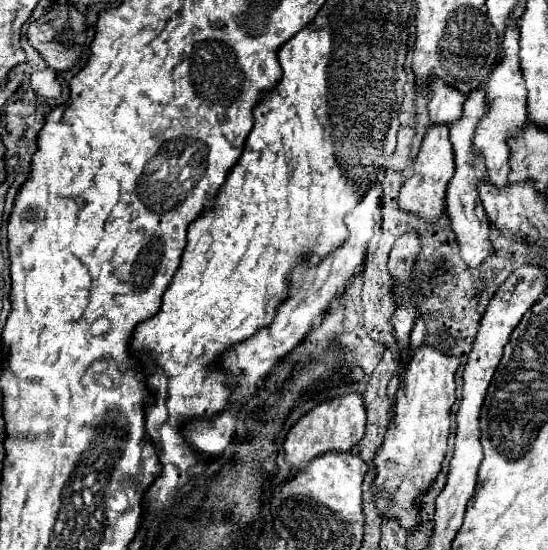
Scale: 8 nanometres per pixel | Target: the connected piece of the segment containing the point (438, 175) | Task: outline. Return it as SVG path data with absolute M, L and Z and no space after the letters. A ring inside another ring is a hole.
M433 125L421 145L421 151L413 163L413 175L403 183L399 193L399 209L419 215L421 219L435 223L445 213L445 193L447 183L455 175L455 155L449 141L449 127L447 125Z

